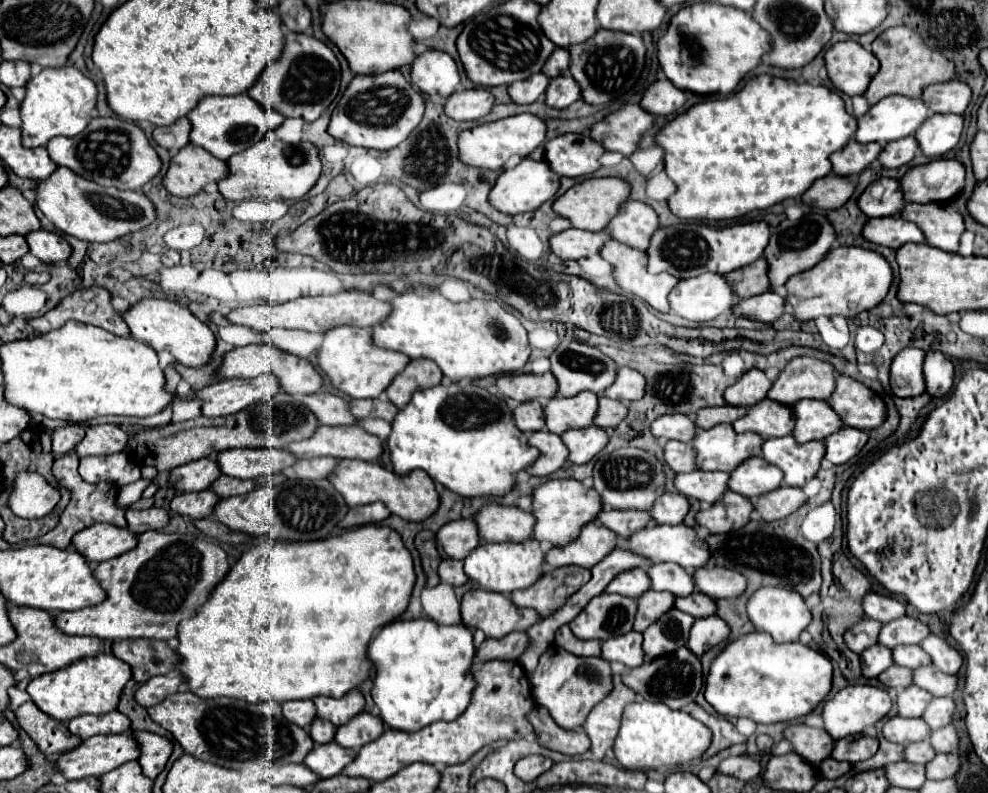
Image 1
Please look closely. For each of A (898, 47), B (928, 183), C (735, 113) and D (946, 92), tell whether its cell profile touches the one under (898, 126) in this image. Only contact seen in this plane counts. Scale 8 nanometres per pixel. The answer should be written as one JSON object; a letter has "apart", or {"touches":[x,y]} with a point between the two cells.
{"A":{"touches":[896,94]},"B":"apart","C":{"touches":[855,130]},"D":{"touches":[925,104]}}

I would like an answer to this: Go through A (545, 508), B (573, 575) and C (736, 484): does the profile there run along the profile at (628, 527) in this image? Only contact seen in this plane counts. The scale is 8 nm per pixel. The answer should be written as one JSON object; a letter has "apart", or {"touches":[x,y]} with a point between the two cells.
{"A":{"touches":[598,514]},"B":"apart","C":"apart"}

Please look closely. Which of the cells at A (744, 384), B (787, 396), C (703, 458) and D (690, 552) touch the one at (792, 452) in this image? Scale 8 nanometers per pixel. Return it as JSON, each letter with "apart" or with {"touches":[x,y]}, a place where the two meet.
{"A":"apart","B":"apart","C":{"touches":[761,447]},"D":"apart"}

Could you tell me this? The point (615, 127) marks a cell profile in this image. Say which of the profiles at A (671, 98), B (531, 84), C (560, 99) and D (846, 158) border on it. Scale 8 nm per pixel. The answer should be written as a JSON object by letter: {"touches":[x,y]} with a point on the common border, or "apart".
{"A":{"touches":[646,110]},"B":"apart","C":"apart","D":"apart"}

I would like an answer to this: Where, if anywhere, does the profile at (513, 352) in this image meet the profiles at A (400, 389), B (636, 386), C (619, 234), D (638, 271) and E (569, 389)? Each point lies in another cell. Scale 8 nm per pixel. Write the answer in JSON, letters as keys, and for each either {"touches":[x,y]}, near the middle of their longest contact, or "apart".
{"A":{"touches":[430,360]},"B":"apart","C":"apart","D":"apart","E":"apart"}

